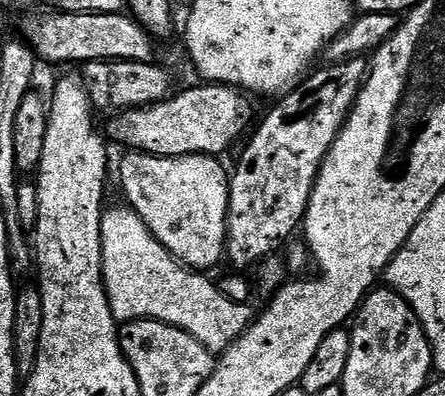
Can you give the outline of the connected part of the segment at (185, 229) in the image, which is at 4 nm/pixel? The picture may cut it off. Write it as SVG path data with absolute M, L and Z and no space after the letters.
M127 150L122 153L123 161L119 164L119 184L127 195L126 203L145 222L145 226L169 250L173 259L184 268L208 270L227 251L227 207L229 206L228 169L219 165L213 156L154 156L148 152Z

